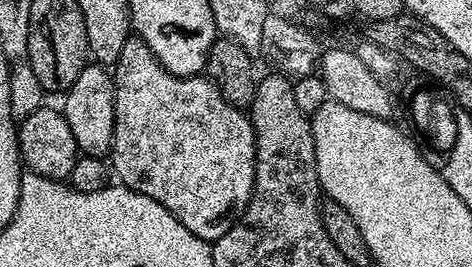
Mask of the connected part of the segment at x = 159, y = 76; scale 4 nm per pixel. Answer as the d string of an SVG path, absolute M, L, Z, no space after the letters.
M131 36L112 67L114 80L114 143L110 145L109 165L118 173L117 181L129 190L152 196L164 204L188 232L213 244L234 227L234 221L254 191L254 129L245 109L232 105L206 76L177 78L156 60L144 40Z

